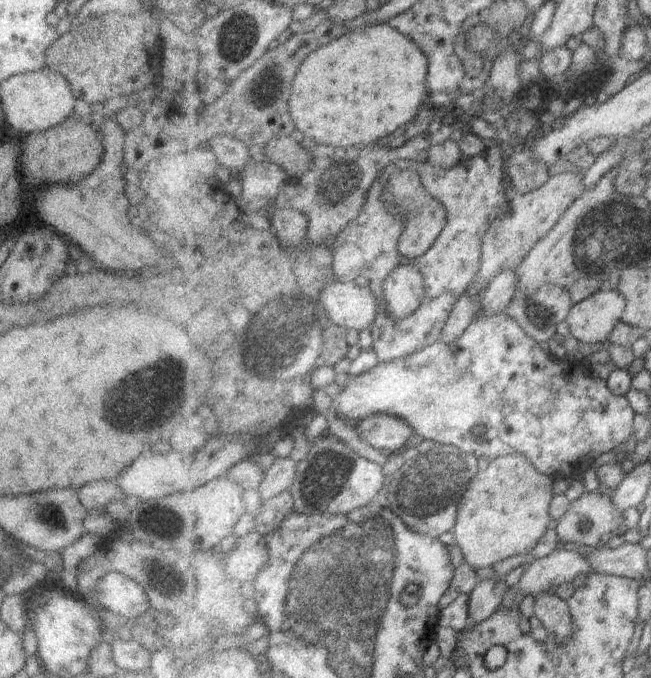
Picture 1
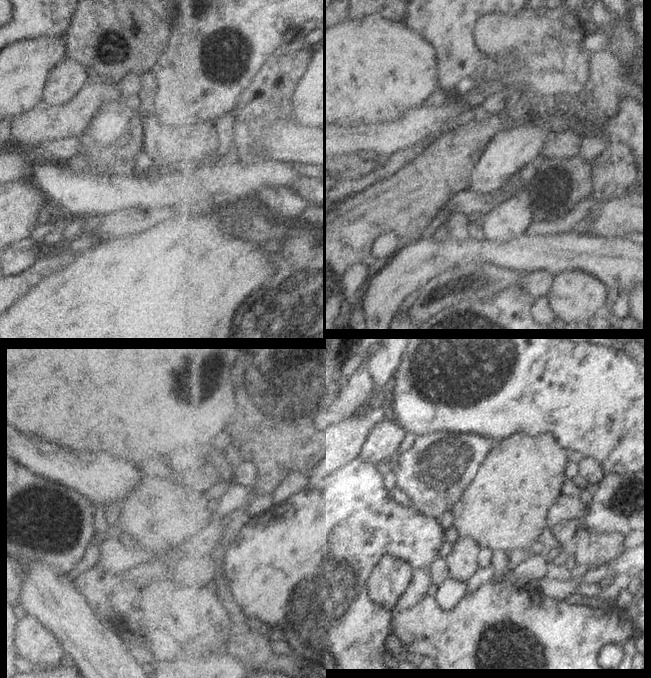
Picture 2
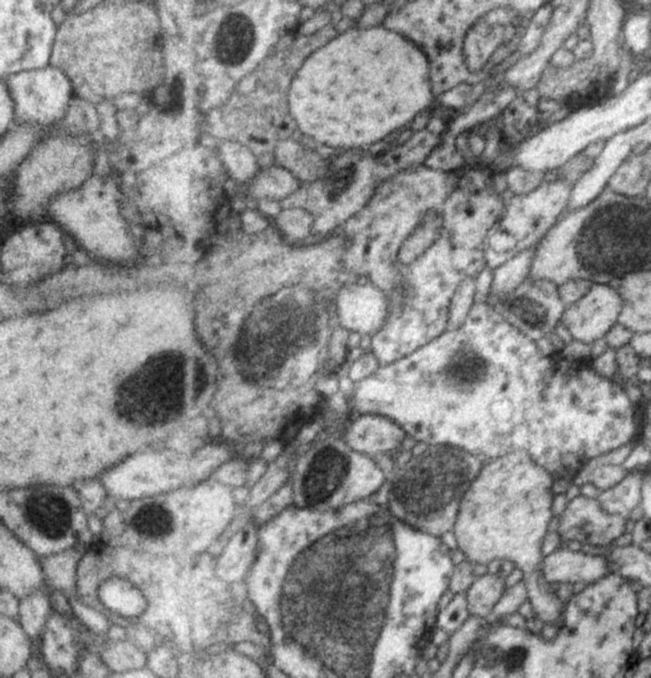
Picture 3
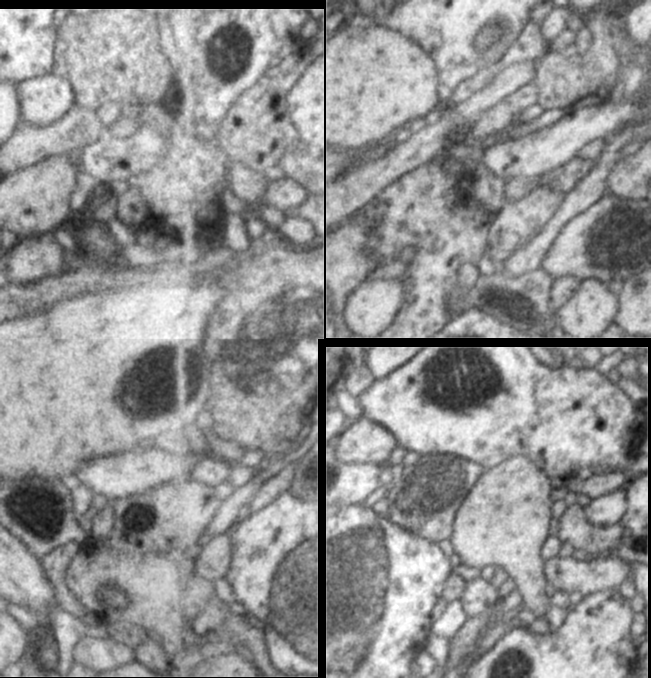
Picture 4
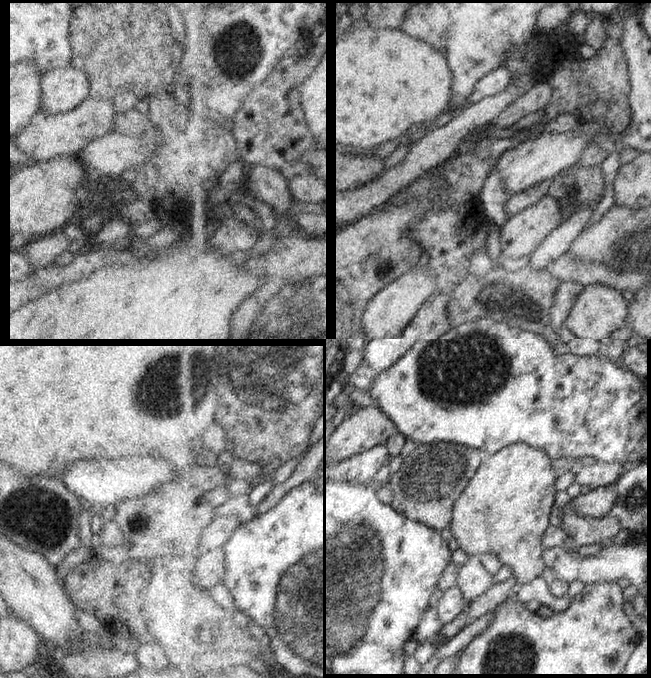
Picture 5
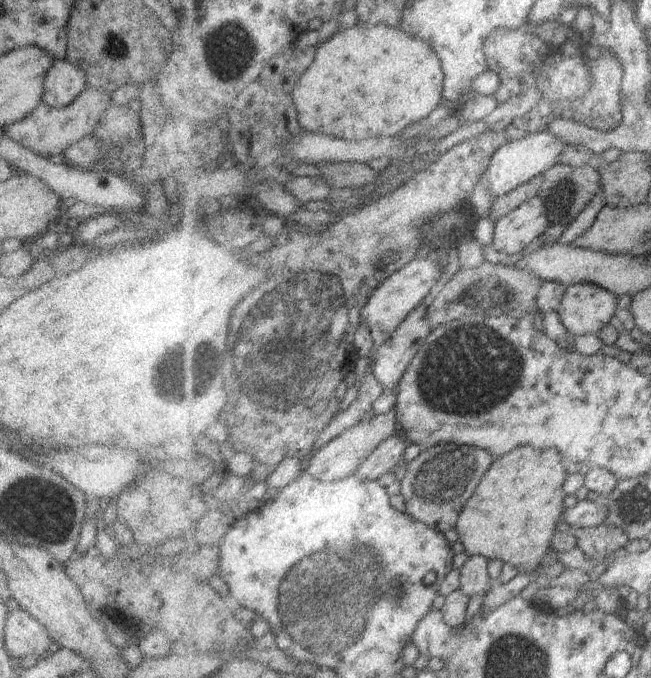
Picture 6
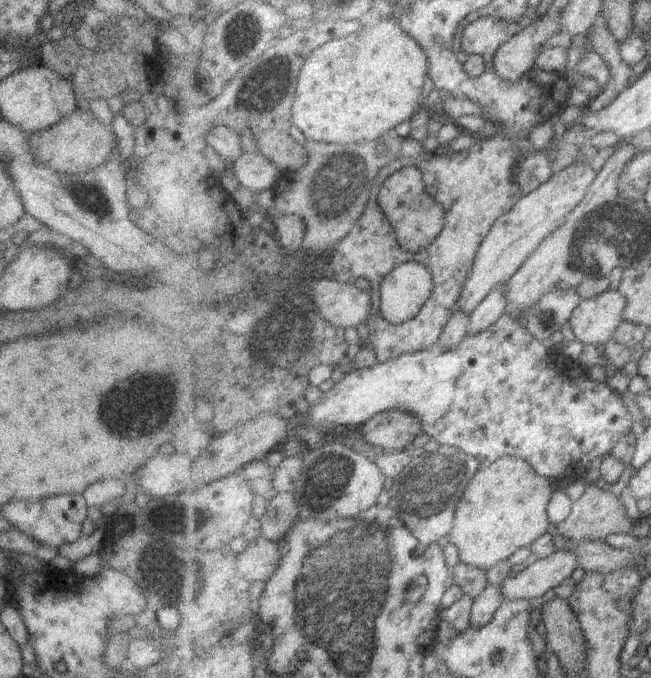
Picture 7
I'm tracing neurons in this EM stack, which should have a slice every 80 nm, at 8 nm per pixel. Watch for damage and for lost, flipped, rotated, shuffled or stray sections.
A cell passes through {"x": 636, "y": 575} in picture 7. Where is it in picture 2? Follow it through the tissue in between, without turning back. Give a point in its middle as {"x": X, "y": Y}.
{"x": 508, "y": 658}

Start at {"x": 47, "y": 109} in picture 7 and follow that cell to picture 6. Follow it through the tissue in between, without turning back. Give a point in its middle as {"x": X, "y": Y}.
{"x": 63, "y": 82}

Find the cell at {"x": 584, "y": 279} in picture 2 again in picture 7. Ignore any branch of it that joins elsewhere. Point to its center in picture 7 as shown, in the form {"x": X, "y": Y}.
{"x": 598, "y": 319}

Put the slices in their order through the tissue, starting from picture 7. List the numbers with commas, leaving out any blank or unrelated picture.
7, 1, 3, 4, 5, 6, 2

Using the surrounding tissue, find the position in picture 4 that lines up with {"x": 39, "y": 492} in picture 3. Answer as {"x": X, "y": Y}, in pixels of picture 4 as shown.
{"x": 31, "y": 490}

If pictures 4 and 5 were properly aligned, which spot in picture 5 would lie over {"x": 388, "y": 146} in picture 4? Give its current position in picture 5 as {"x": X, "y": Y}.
{"x": 398, "y": 150}

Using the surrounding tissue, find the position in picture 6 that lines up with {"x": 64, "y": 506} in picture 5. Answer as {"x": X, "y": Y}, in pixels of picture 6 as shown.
{"x": 67, "y": 499}

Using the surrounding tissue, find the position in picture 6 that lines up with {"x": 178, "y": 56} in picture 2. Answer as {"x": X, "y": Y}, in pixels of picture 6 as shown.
{"x": 181, "y": 57}

